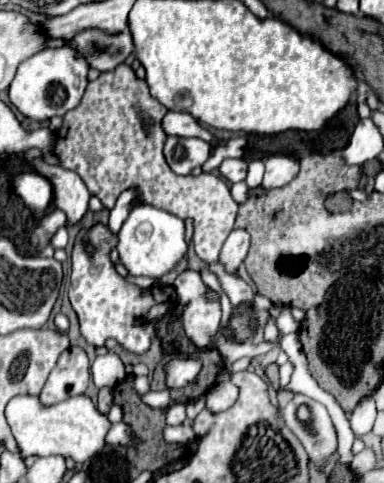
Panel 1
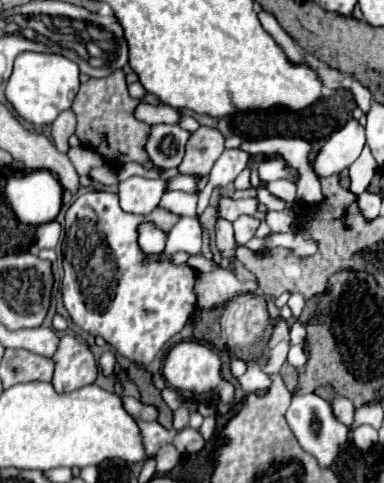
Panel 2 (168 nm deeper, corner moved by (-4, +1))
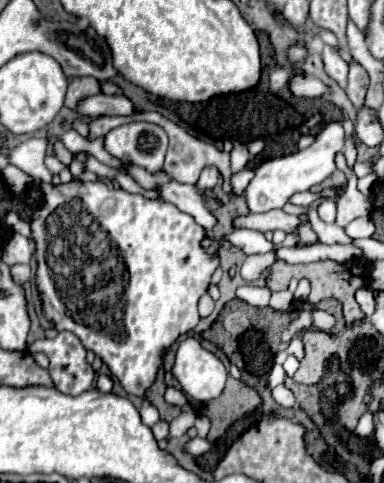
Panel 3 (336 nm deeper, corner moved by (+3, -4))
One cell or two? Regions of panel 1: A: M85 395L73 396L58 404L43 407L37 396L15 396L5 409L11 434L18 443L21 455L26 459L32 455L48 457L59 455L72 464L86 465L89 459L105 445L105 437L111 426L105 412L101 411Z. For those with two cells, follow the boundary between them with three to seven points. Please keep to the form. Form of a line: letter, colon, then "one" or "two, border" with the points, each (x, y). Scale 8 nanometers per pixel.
A: one

